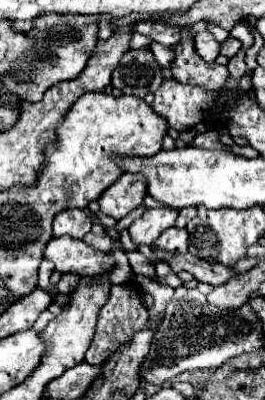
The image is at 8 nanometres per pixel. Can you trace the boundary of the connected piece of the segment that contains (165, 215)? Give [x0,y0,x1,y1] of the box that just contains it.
[128,207,178,245]

